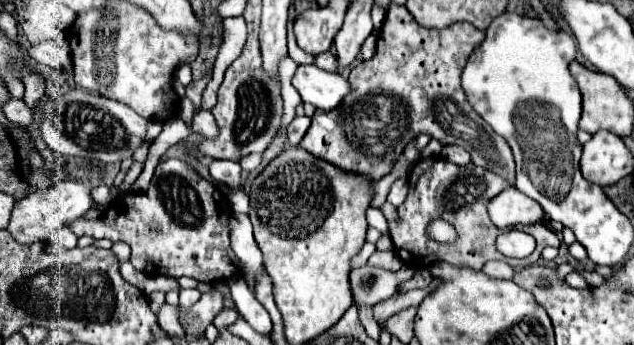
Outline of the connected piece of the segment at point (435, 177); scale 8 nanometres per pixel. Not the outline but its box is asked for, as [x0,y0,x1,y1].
[389,157,559,271]

